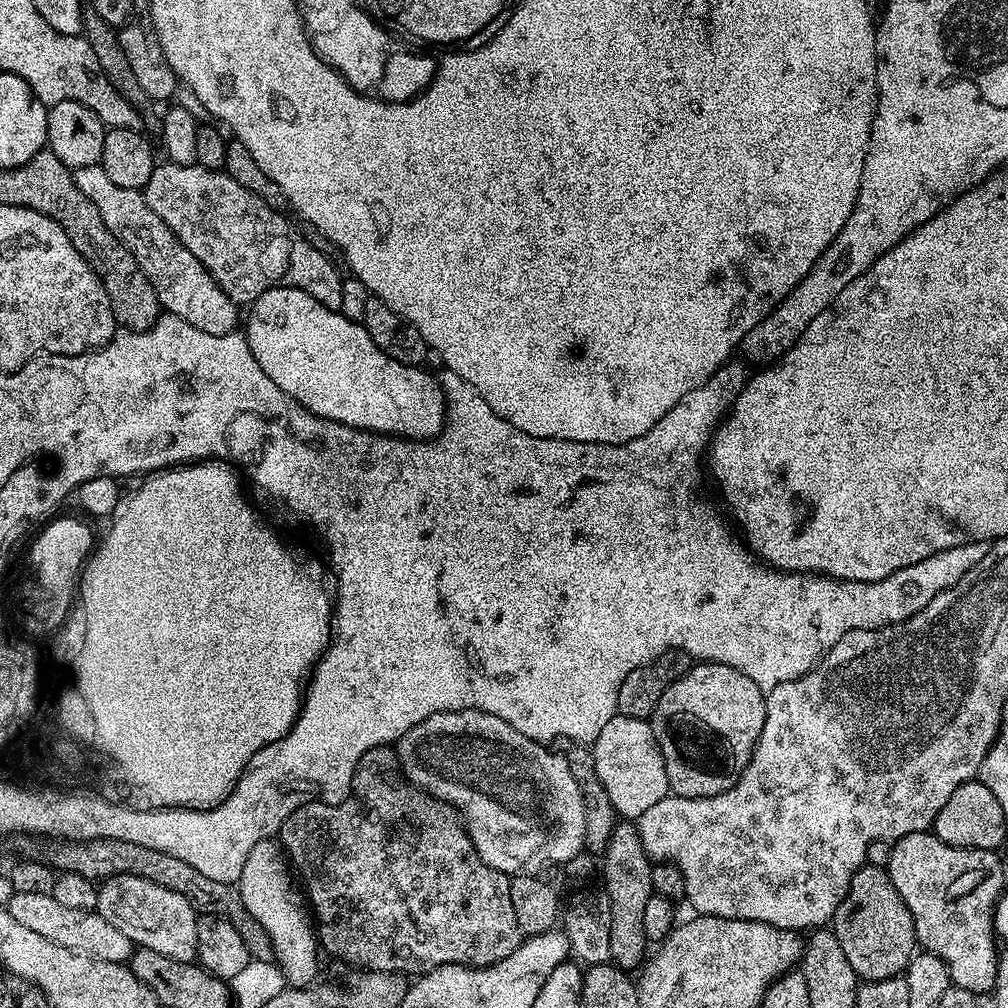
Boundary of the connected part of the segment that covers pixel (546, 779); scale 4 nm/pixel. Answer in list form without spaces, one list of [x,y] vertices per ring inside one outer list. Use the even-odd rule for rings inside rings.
[[[467,708],[461,712],[435,712],[430,714],[418,726],[406,730],[394,745],[396,753],[396,762],[400,765],[400,771],[403,772],[405,780],[409,780],[416,788],[421,788],[423,792],[429,792],[432,796],[437,796],[439,800],[444,800],[456,809],[463,825],[468,829],[468,836],[474,842],[476,853],[494,870],[505,874],[536,874],[541,870],[539,868],[548,868],[551,864],[567,865],[570,858],[583,853],[586,845],[586,810],[582,802],[582,794],[578,790],[578,782],[574,782],[574,774],[570,774],[570,766],[566,766],[563,756],[559,751],[552,750],[547,752],[545,745],[539,740],[526,738],[526,734],[518,734],[514,726],[510,726],[502,718],[494,714],[479,712],[473,708]]]

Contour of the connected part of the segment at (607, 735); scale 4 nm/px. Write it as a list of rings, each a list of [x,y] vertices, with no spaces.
[[[619,714],[612,716],[593,741],[592,749],[595,772],[602,786],[606,787],[611,806],[619,817],[637,820],[646,810],[669,795],[665,760],[648,720],[626,718]]]

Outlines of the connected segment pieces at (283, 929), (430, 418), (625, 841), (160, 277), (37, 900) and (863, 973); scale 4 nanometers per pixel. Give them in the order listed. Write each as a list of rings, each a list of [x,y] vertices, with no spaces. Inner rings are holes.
[[[275,839],[263,840],[250,850],[250,858],[244,859],[242,870],[238,873],[238,887],[242,902],[246,902],[246,910],[250,910],[251,916],[262,924],[262,930],[266,930],[275,963],[284,973],[287,983],[293,988],[306,988],[315,981],[312,979],[320,968],[321,953],[318,951],[313,917],[306,912],[304,916],[300,909],[302,896],[298,888],[296,893],[291,875],[283,847]]]
[[[271,288],[263,292],[257,300],[251,301],[251,308],[252,313],[248,316],[246,335],[254,358],[258,358],[258,366],[262,366],[262,370],[266,370],[266,374],[270,374],[270,378],[274,378],[274,382],[278,382],[278,386],[282,386],[282,390],[286,394],[290,394],[290,398],[294,398],[299,404],[306,406],[306,410],[310,410],[316,416],[321,416],[323,420],[333,420],[351,428],[360,428],[363,432],[378,432],[382,436],[399,436],[406,440],[431,440],[433,436],[438,436],[443,432],[446,423],[446,405],[439,379],[428,372],[424,372],[420,376],[421,369],[417,365],[403,364],[390,358],[382,350],[378,350],[378,346],[374,346],[374,338],[370,338],[363,323],[346,318],[343,312],[337,309],[322,306],[322,302],[318,302],[301,288]]]
[[[617,823],[610,834],[608,847],[602,853],[602,872],[604,868],[603,891],[608,893],[611,913],[610,955],[611,963],[625,970],[639,969],[645,963],[644,951],[650,948],[646,930],[642,927],[646,898],[654,895],[652,890],[653,861],[644,853],[640,835],[635,823]]]
[[[99,164],[89,168],[77,168],[74,175],[76,185],[82,190],[82,194],[86,194],[90,198],[90,202],[94,202],[94,206],[98,206],[98,214],[102,214],[102,222],[106,222],[110,234],[118,237],[132,251],[138,266],[150,278],[160,299],[161,309],[165,313],[171,314],[175,319],[185,320],[190,328],[202,330],[206,336],[232,334],[237,331],[236,312],[238,312],[238,306],[236,303],[220,288],[215,278],[205,270],[202,262],[198,262],[198,258],[194,258],[194,254],[190,254],[190,250],[186,250],[186,246],[172,233],[170,226],[166,226],[166,222],[162,222],[162,218],[158,218],[158,214],[154,214],[154,210],[146,202],[141,189],[118,186],[118,182],[110,182],[110,174],[106,174],[106,170]]]
[[[12,892],[6,901],[6,907],[10,918],[19,922],[22,926],[34,930],[34,934],[42,934],[42,938],[50,938],[58,946],[66,946],[66,950],[80,952],[84,956],[92,956],[102,962],[114,962],[124,964],[131,961],[134,945],[122,930],[110,926],[106,918],[102,918],[99,912],[86,909],[70,909],[56,902],[55,898],[46,894],[22,894]]]
[[[865,863],[864,867],[854,874],[838,910],[832,915],[830,930],[838,938],[838,942],[842,942],[842,951],[846,954],[850,966],[864,982],[894,978],[907,972],[908,964],[918,948],[914,918],[910,910],[906,910],[906,902],[902,902],[898,890],[894,890],[894,882],[890,882],[887,871],[870,863]]]

